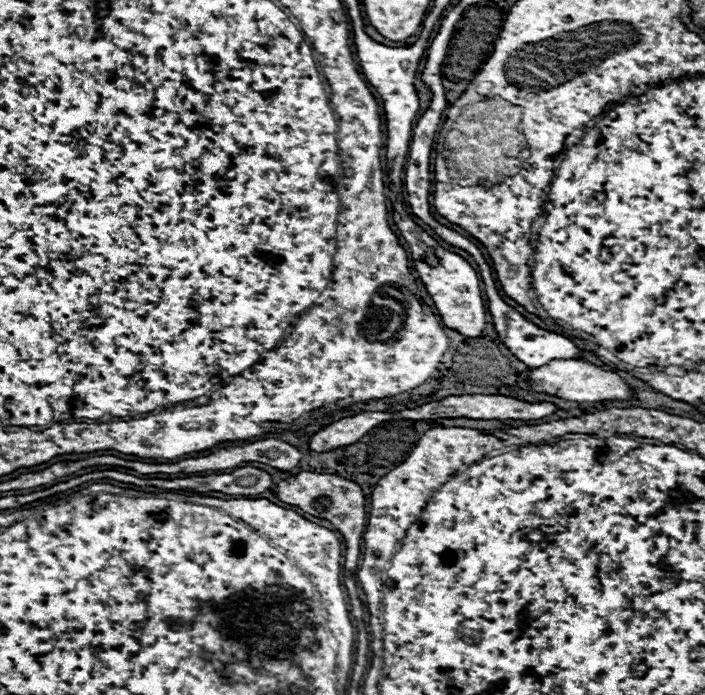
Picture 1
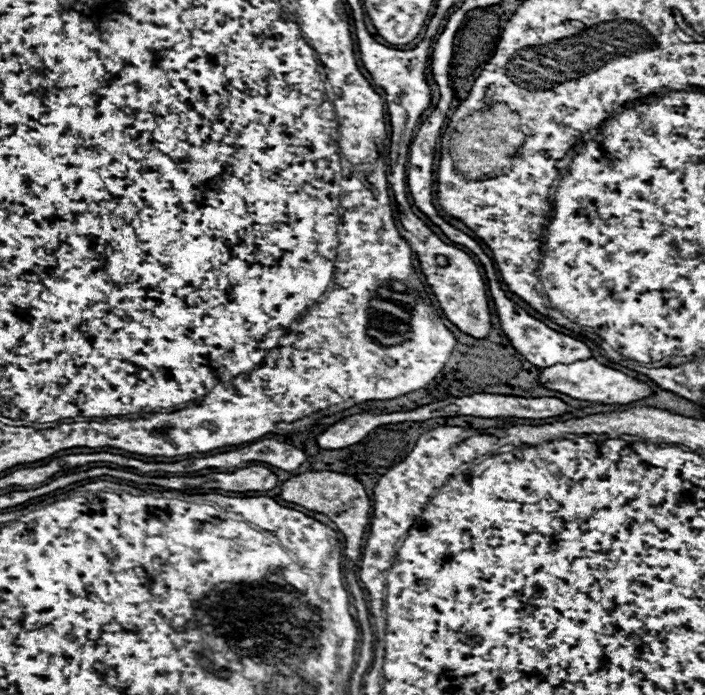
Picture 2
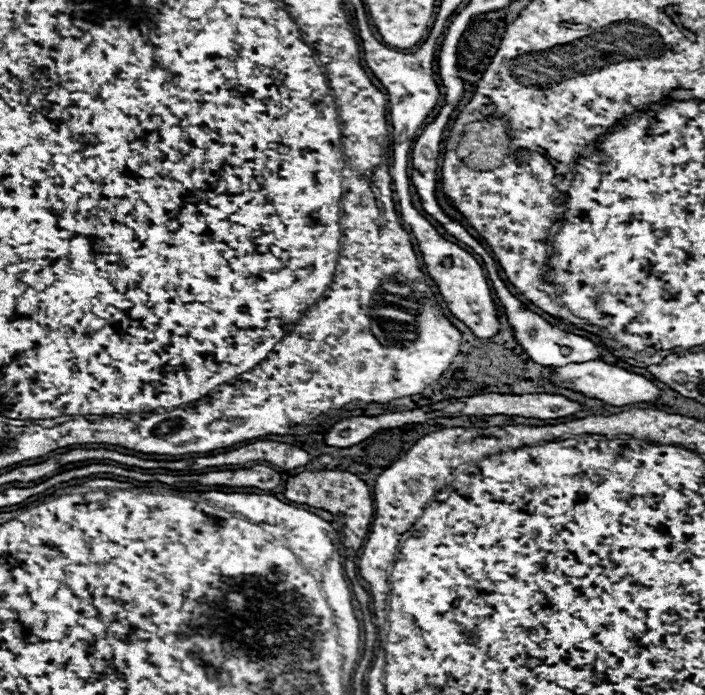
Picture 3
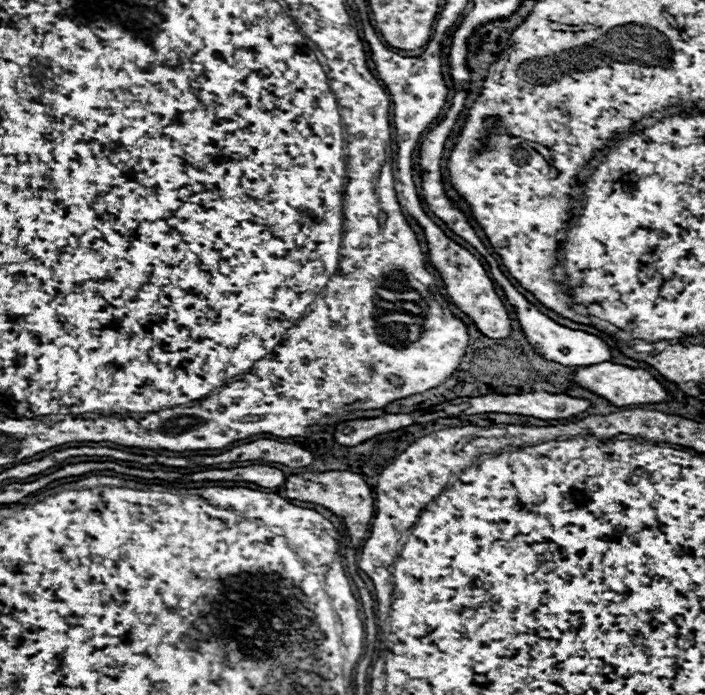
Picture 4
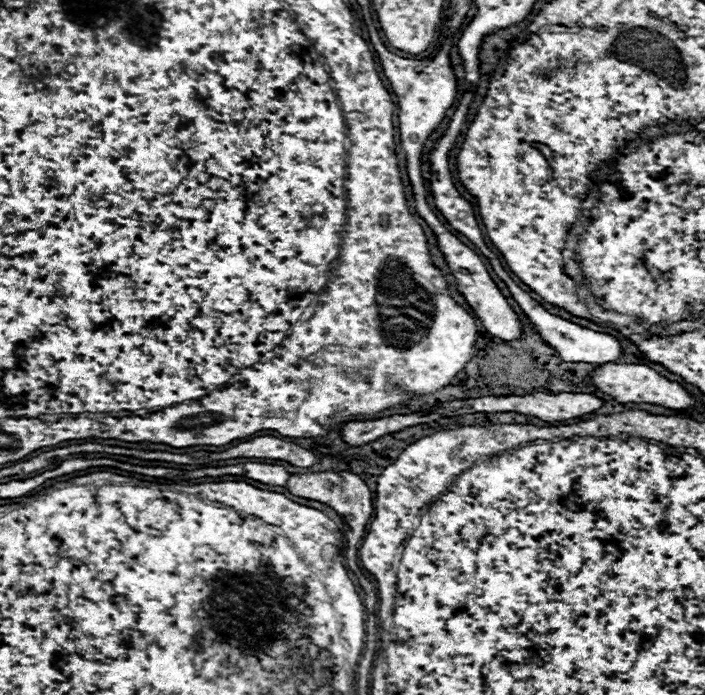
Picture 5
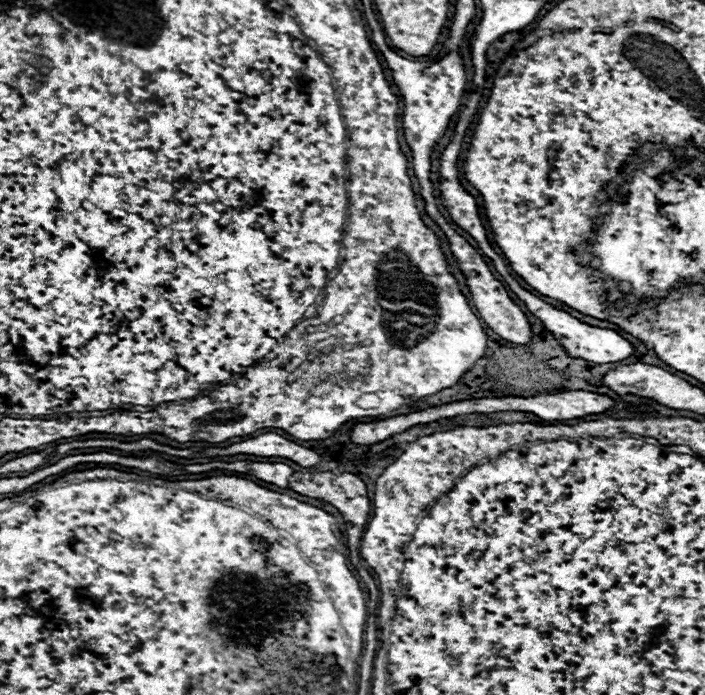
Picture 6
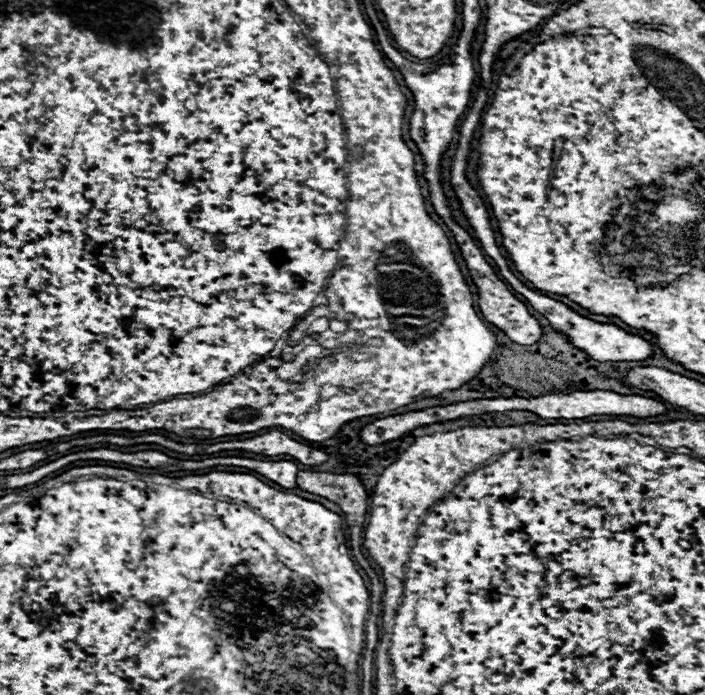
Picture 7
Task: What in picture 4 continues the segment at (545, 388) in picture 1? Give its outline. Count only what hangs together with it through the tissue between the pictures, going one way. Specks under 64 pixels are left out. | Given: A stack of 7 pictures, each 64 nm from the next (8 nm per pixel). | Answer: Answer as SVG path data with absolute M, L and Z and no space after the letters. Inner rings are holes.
M602 362L584 366L576 372L576 382L582 388L588 388L596 392L598 396L610 400L616 406L628 406L628 404L658 404L658 402L674 402L674 396L664 388L662 382L658 382L648 370L644 368L630 368L622 364Z

